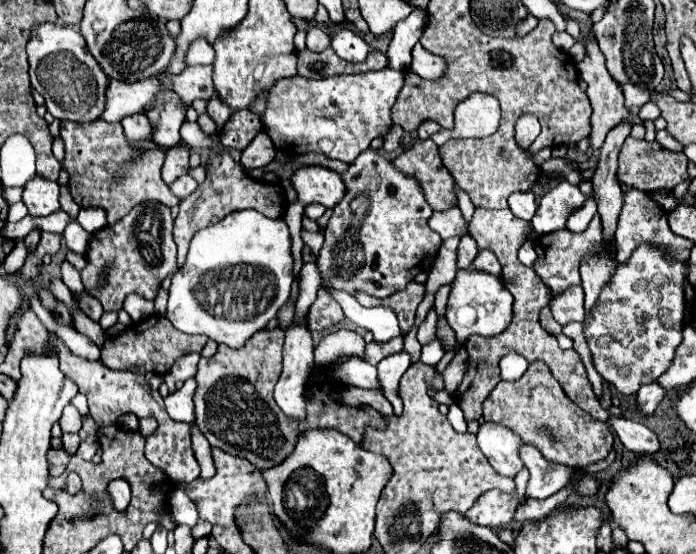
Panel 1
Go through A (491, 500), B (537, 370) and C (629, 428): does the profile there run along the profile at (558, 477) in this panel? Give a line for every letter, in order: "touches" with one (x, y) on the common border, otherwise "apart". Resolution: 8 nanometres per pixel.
A: touches (528, 481)
B: touches (548, 459)
C: apart

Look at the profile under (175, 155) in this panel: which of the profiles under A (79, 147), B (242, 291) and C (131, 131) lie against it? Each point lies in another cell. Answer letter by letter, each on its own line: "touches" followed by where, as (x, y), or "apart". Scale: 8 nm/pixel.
A: touches (161, 170)
B: apart
C: apart

